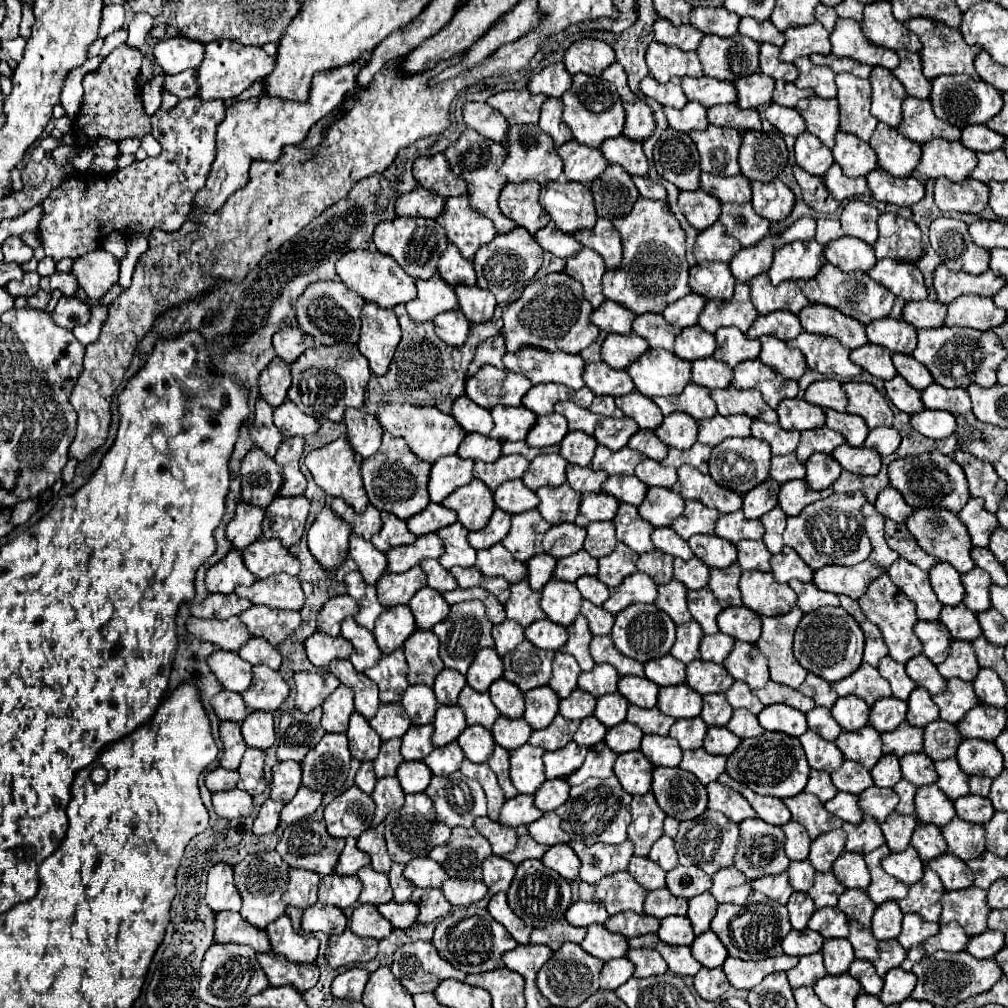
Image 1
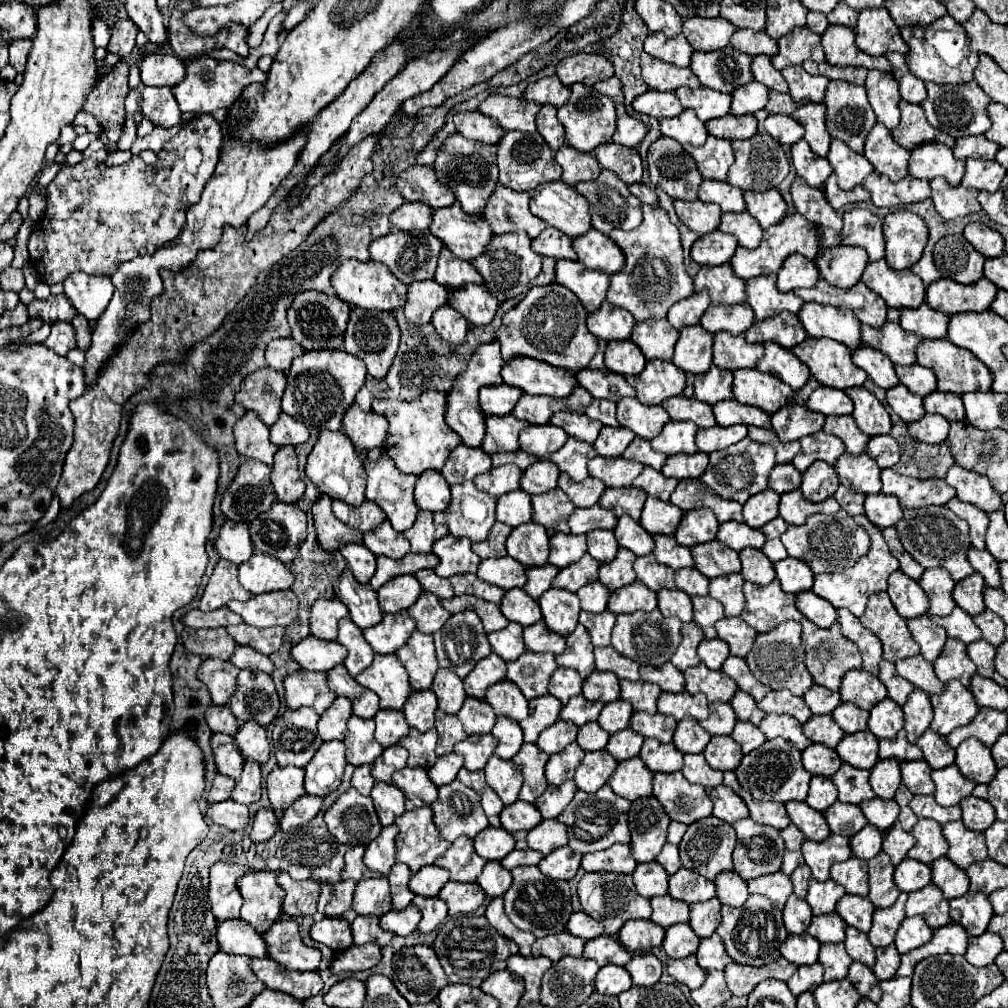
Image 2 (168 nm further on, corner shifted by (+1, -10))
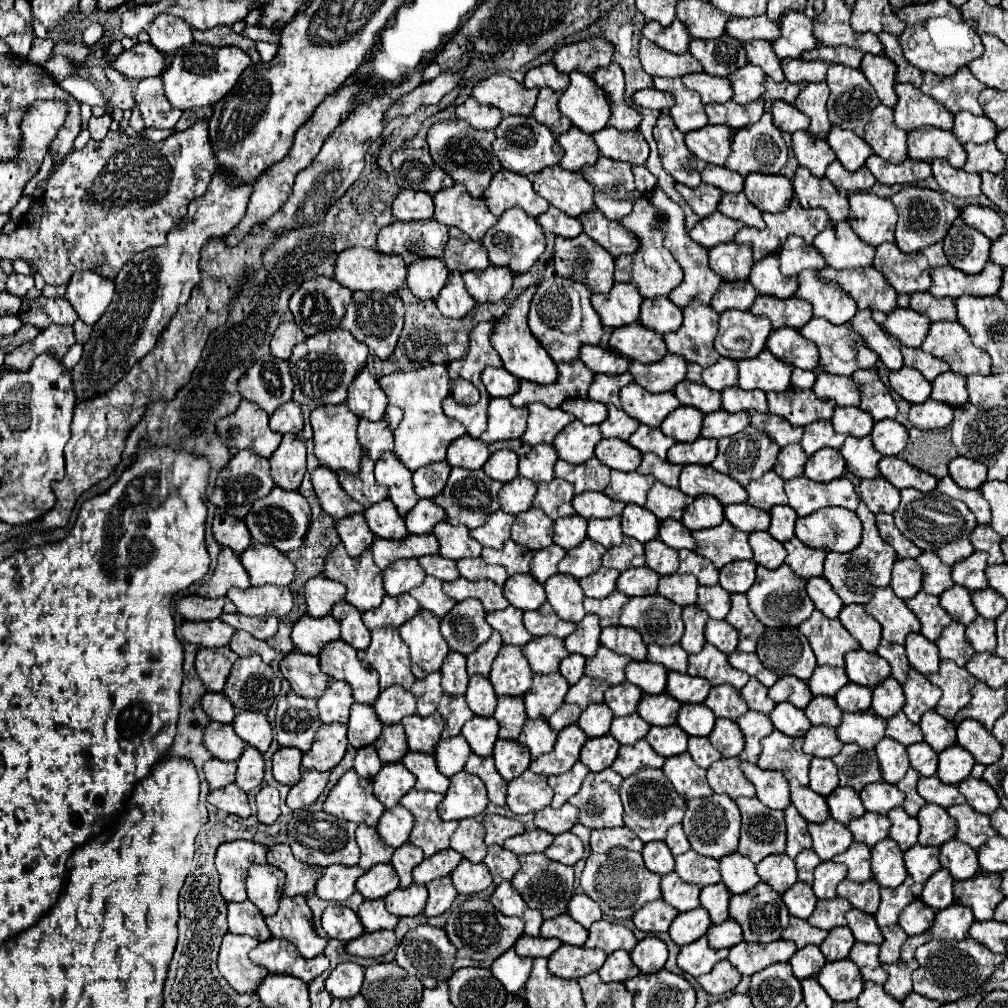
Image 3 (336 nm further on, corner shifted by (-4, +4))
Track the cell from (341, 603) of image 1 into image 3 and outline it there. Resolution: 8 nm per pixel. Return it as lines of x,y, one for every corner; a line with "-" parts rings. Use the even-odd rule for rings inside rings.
317,576
305,584
305,600
307,600
307,614
313,618
327,616
335,602
343,600
345,586
333,582
325,576

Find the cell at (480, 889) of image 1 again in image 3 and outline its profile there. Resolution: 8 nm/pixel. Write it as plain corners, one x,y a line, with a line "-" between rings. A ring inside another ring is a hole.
461,860
461,864
451,874
453,886
459,894
477,894
491,886
491,874
485,864
473,864
469,860

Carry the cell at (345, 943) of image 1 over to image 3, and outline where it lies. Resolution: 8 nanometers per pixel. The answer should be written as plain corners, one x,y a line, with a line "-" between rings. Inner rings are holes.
379,930
373,934
365,934
347,944
347,952
361,958
381,958
397,944
393,930

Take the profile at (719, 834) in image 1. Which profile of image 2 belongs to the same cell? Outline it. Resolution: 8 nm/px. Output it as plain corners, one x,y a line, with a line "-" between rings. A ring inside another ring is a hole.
714,816
702,818
688,826
682,842
680,842
680,860
682,866
702,874
708,880
714,880
716,874
732,870
732,850
736,846
736,832
728,822
722,822

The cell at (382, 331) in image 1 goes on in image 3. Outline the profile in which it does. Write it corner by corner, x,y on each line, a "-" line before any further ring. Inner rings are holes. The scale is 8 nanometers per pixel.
375,290
375,292
353,292
353,302
349,304
347,314
339,326
343,330
349,330
359,342
367,344
369,350
377,358
385,360
393,354
397,338
403,330
403,316
405,316
403,302
397,294
383,294
379,290

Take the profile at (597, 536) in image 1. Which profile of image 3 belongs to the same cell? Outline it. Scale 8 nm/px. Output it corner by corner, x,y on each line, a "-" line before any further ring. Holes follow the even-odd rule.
591,518
587,536
605,548
617,546
623,542
623,532
621,532
621,520
619,518

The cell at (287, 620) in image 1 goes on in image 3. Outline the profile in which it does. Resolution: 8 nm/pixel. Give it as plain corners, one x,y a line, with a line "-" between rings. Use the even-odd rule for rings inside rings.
225,614
225,616
221,616
221,620
235,630
245,630
245,632
253,634
259,640
267,640
269,636
273,636
281,622
277,616
251,618
251,616
243,616
243,614

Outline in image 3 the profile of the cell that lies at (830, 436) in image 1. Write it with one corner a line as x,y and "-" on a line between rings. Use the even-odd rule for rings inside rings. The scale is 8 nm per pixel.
821,420
821,422
811,422
805,426
805,434
801,440
801,446
805,450
807,456
815,454
821,448
841,448
845,442
845,434
837,434
833,430
833,424
829,420

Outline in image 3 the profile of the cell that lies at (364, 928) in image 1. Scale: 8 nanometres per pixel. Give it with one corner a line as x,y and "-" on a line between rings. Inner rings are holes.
381,898
379,900
363,900
357,910
357,916
367,932
377,932
377,930
385,930
385,928
395,930
397,922
399,922
397,916
387,912
385,902

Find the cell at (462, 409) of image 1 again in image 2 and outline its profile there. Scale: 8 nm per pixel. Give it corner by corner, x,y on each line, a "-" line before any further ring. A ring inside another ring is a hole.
488,342
476,350
476,354
470,358
468,368
454,380
452,392
446,396
446,424
462,438
466,446
478,448
486,434
486,416
478,406
478,390
484,384
502,384
500,370
504,366
504,360
500,356
500,342

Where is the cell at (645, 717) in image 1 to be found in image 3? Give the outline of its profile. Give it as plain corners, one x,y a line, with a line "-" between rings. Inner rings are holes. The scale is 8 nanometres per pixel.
661,692
661,694
643,694
637,712
651,726
673,726
677,722
679,708
681,704
669,692

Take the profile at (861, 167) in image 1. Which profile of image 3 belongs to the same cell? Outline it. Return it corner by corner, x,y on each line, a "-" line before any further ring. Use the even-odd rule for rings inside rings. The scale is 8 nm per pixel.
837,126
831,128
829,136
827,136
827,144
831,146
831,150
835,152
837,160
845,166
845,170
855,172
859,170
865,160
873,154
873,150
869,148
869,144
863,138
857,138
855,132
849,130
841,130

